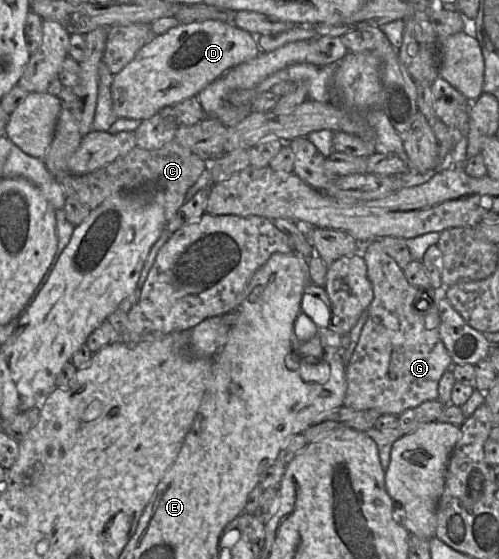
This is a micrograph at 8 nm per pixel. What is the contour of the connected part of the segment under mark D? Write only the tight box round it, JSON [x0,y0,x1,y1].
[109,19,260,121]

